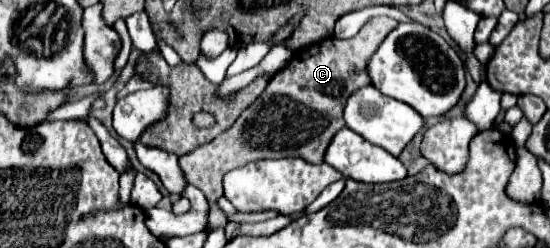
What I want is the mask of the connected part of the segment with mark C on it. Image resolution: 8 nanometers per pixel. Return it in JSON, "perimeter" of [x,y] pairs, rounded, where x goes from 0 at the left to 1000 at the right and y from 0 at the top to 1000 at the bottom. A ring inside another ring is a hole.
{"perimeter":[[[684,65],[673,73],[662,113],[636,161],[615,161],[615,153],[593,153],[589,169],[578,169],[575,185],[560,185],[560,202],[535,210],[531,242],[516,282],[509,282],[495,323],[487,331],[476,387],[451,435],[436,476],[425,492],[425,516],[404,532],[385,573],[356,597],[349,621],[338,621],[327,637],[327,677],[335,685],[342,734],[371,774],[382,823],[382,871],[378,871],[378,919],[407,919],[415,903],[415,871],[396,831],[396,806],[407,790],[404,766],[404,718],[411,694],[444,669],[447,653],[462,637],[524,637],[524,629],[545,629],[567,661],[585,661],[593,597],[604,573],[604,548],[629,508],[625,492],[625,427],[636,379],[655,363],[658,347],[676,339],[669,298],[669,242],[687,202],[687,185],[698,169],[705,129],[713,129],[724,105],[720,81],[705,65]]]}

